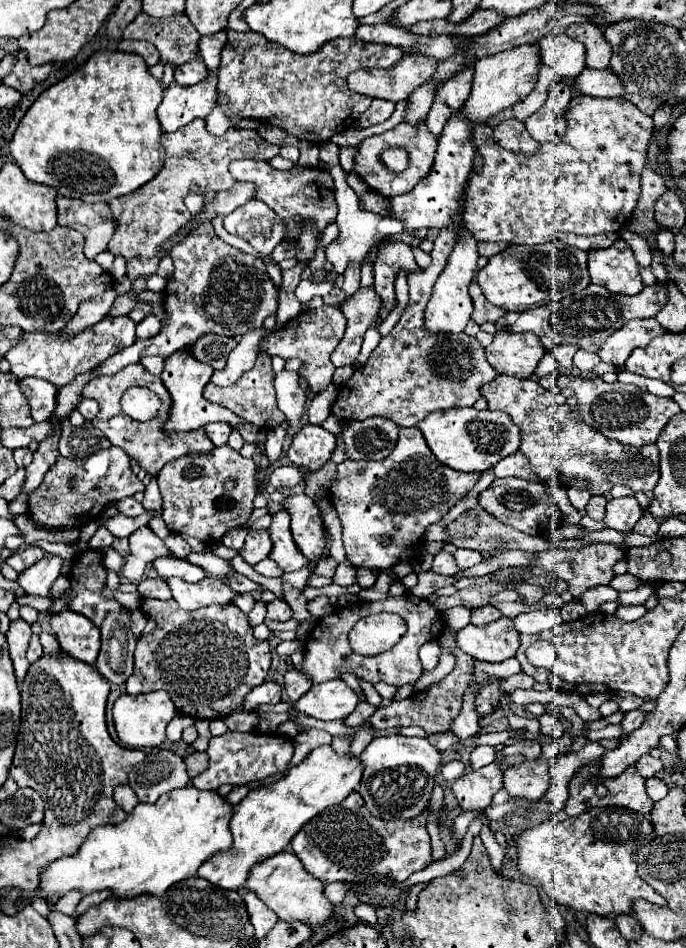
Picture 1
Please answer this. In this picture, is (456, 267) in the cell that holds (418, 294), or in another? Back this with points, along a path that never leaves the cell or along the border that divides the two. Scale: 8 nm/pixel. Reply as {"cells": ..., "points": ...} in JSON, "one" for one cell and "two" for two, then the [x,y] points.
{"cells":"two","points":[[458,228],[455,247],[449,254],[446,266],[439,274],[433,286],[431,297],[427,302],[425,326],[429,332],[434,333],[464,332]]}

